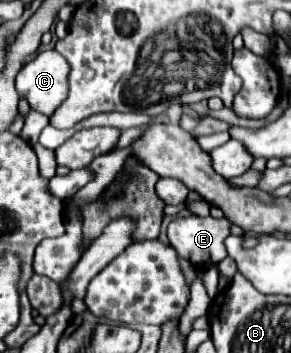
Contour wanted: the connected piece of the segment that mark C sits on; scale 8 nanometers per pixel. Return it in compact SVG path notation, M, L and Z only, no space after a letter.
M58 51L38 53L16 75L16 91L30 107L46 117L66 99L68 63Z

